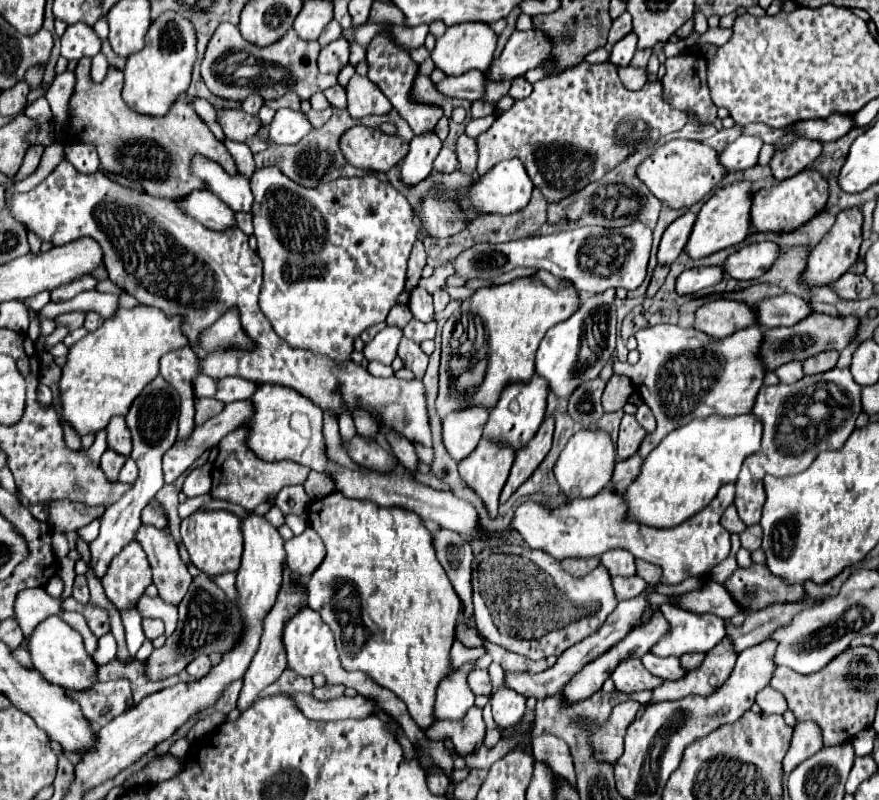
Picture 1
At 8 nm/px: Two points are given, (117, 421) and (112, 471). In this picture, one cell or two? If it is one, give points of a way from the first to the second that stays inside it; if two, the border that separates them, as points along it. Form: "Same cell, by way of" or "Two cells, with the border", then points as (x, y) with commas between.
Two cells, with the border (109, 447), (112, 450), (118, 452), (118, 454), (125, 456), (127, 459)

